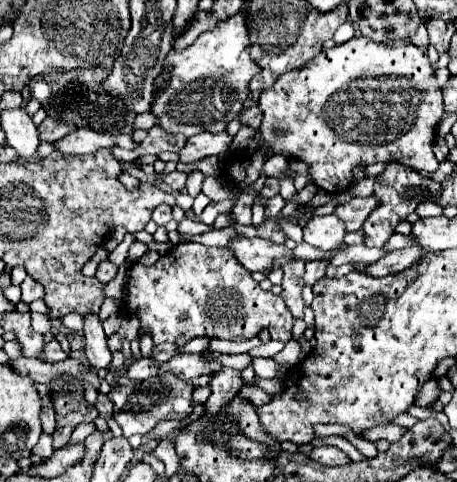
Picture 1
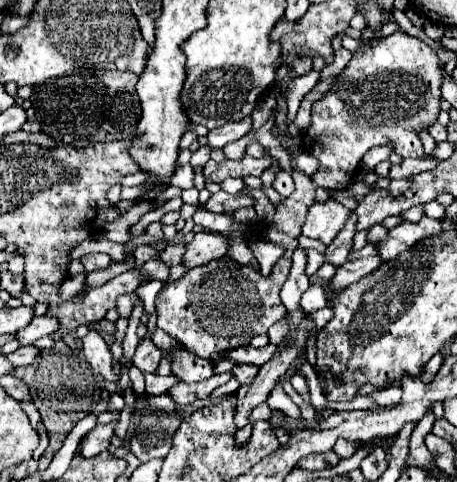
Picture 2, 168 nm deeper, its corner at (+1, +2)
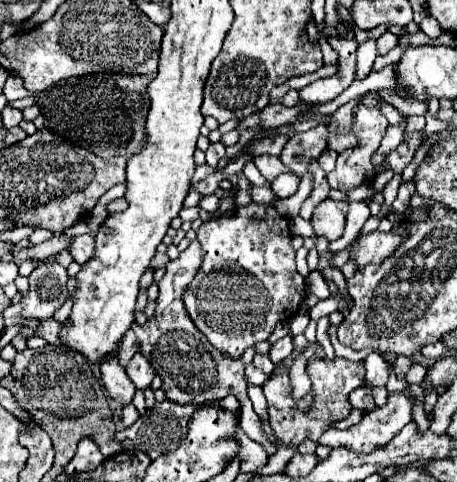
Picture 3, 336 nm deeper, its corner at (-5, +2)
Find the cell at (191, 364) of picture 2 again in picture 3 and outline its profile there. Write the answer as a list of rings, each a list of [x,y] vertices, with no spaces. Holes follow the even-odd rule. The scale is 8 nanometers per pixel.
[[[194,240],[194,242],[180,254],[180,258],[168,262],[166,274],[164,274],[164,278],[162,278],[160,284],[158,284],[158,286],[160,286],[160,292],[158,292],[158,298],[156,298],[156,310],[154,310],[154,314],[148,318],[148,322],[146,322],[144,326],[134,328],[134,332],[136,332],[136,336],[138,336],[138,342],[140,342],[140,354],[154,366],[156,374],[162,378],[162,390],[164,390],[164,394],[166,394],[166,398],[168,398],[170,402],[200,406],[200,404],[204,404],[204,402],[216,402],[216,400],[222,400],[222,398],[228,396],[228,394],[234,394],[234,396],[242,402],[242,408],[246,410],[246,416],[240,416],[240,428],[246,432],[248,438],[252,438],[252,440],[256,440],[258,444],[262,444],[262,446],[266,448],[266,452],[268,452],[270,456],[274,456],[274,454],[276,454],[276,446],[268,442],[268,436],[266,436],[266,432],[264,432],[264,428],[262,428],[262,422],[260,422],[258,414],[254,412],[252,402],[250,402],[250,398],[248,398],[248,394],[246,394],[244,362],[242,362],[240,358],[230,358],[230,356],[222,354],[220,350],[216,350],[216,348],[208,342],[208,338],[194,326],[194,322],[190,320],[190,316],[188,316],[188,312],[186,312],[186,306],[184,306],[184,302],[182,302],[182,294],[186,292],[186,288],[188,288],[188,284],[192,282],[194,274],[198,272],[198,266],[200,266],[200,264],[202,264],[202,250],[200,250],[198,240]]]

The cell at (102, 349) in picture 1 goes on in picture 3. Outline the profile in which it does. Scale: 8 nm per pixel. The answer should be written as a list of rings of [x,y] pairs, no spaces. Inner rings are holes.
[[[108,358],[100,364],[100,372],[102,372],[102,382],[104,388],[108,390],[110,398],[118,404],[118,408],[124,408],[132,402],[134,398],[134,384],[126,378],[124,368],[118,364],[118,360]]]

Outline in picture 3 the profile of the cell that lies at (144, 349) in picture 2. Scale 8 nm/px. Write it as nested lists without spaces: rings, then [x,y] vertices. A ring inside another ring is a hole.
[[[134,354],[134,358],[126,366],[126,374],[138,390],[146,390],[152,384],[154,376],[156,376],[154,368],[146,362],[146,358],[142,358],[142,354]]]

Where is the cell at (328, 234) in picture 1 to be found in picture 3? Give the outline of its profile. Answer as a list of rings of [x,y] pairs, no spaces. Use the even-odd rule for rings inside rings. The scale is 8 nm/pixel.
[[[326,198],[312,216],[312,226],[314,230],[328,238],[330,242],[340,238],[344,234],[344,224],[346,224],[346,212],[348,212],[348,202],[334,202]]]

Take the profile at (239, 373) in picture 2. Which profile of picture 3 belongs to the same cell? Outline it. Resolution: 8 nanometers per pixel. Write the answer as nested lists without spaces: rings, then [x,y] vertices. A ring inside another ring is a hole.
[[[256,354],[252,364],[254,364],[256,368],[262,368],[266,376],[270,376],[270,374],[272,374],[272,370],[274,370],[274,364],[272,364],[272,360],[268,358],[268,354]]]

